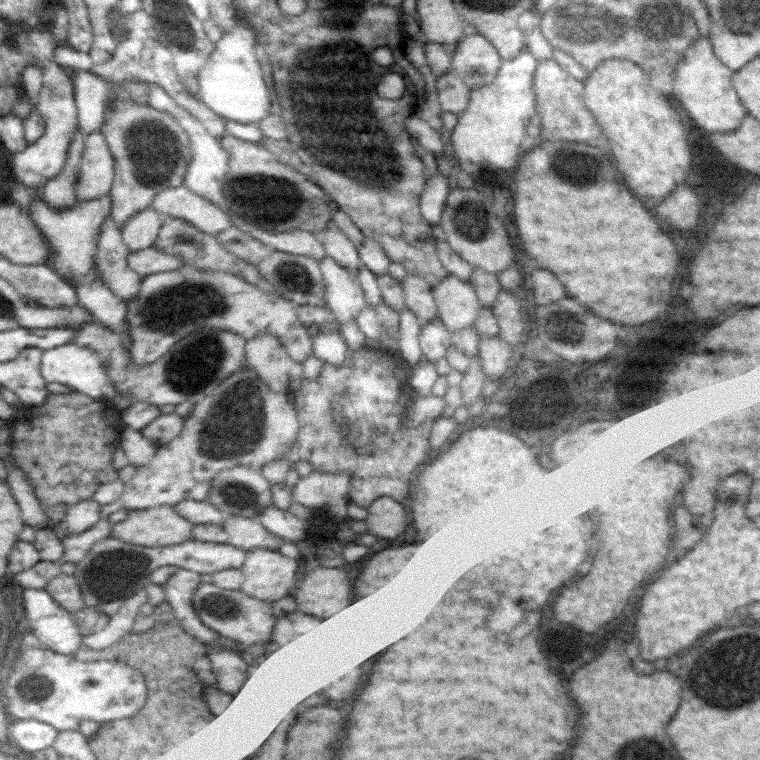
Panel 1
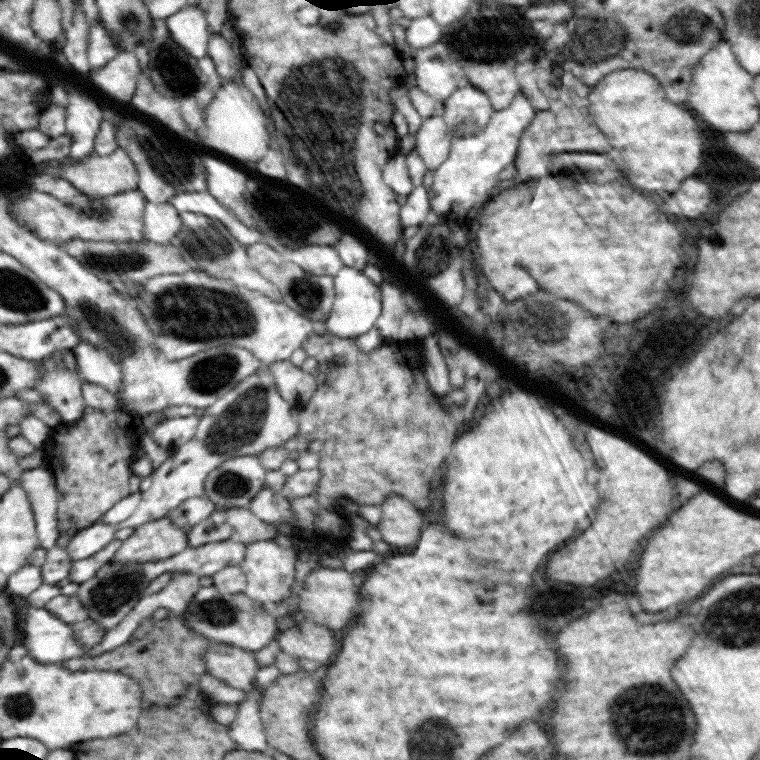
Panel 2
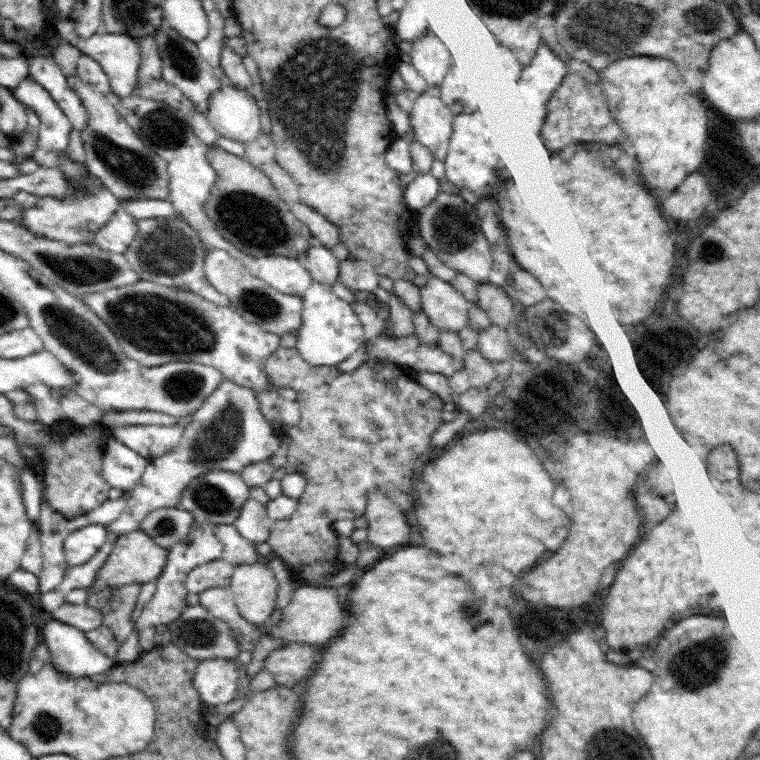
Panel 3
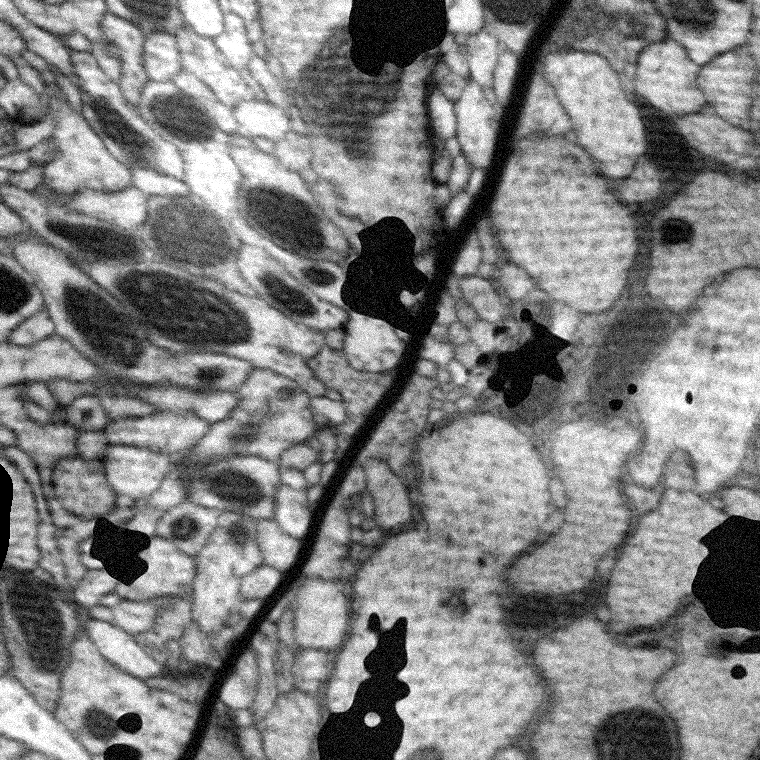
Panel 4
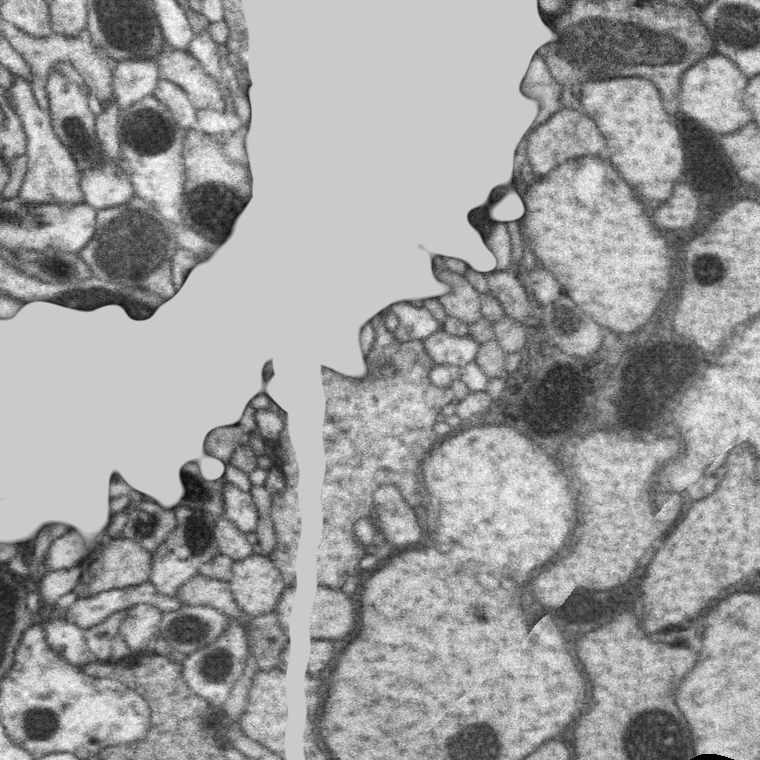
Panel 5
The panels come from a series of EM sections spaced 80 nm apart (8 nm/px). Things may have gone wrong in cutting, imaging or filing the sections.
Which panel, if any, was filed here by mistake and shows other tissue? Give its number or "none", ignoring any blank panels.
none

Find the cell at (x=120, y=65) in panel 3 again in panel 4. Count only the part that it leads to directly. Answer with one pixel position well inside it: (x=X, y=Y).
(x=128, y=39)

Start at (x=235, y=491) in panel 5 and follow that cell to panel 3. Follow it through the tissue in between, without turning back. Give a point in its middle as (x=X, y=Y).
(x=252, y=522)

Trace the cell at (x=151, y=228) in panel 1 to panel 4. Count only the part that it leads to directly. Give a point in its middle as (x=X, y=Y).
(x=123, y=210)

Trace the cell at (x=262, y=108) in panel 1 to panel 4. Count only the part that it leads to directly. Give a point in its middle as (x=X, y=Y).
(x=268, y=121)

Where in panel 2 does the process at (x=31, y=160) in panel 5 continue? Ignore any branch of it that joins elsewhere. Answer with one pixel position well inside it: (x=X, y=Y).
(x=50, y=219)

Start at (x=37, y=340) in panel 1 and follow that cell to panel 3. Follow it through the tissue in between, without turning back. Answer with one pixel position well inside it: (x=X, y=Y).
(x=23, y=343)

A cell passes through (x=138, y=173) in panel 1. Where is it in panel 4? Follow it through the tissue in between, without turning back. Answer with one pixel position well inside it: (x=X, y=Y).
(x=130, y=139)

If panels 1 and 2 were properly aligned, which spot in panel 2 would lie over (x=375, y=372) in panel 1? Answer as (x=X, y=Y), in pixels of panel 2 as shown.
(x=384, y=374)

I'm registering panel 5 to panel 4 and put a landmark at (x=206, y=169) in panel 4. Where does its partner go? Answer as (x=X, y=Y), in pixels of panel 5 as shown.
(x=160, y=179)

